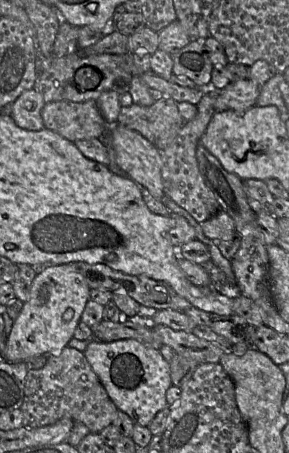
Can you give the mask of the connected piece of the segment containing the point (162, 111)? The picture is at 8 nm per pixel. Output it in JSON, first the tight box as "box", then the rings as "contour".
{"box":[116,97,185,152],"contour":[[[163,97],[150,106],[122,106],[116,124],[140,133],[162,152],[174,141],[185,123],[177,104],[172,98]]]}

